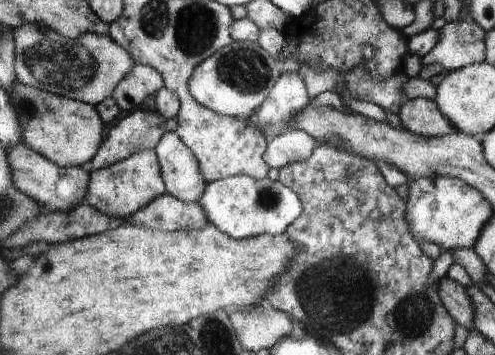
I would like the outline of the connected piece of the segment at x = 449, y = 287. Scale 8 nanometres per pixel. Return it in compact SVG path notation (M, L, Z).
M447 275L441 277L439 283L441 284L442 302L446 310L458 320L459 325L463 325L470 331L473 330L474 304L471 303L466 288Z

